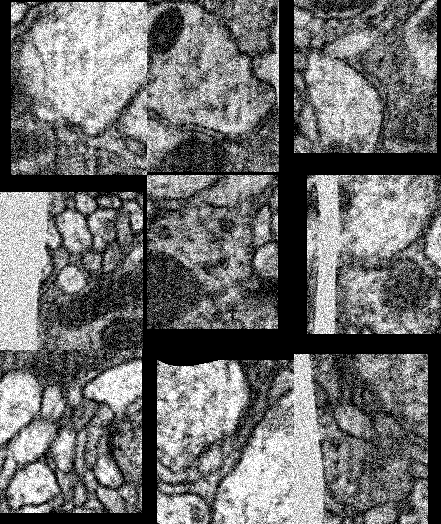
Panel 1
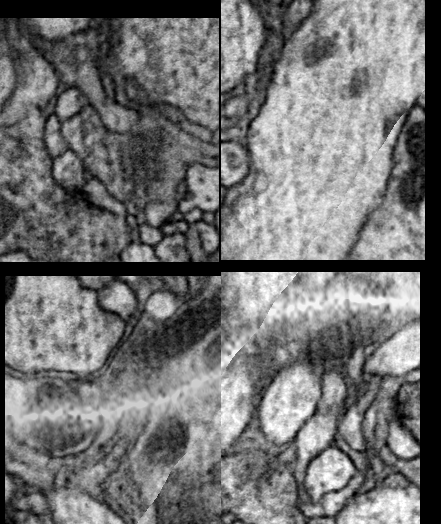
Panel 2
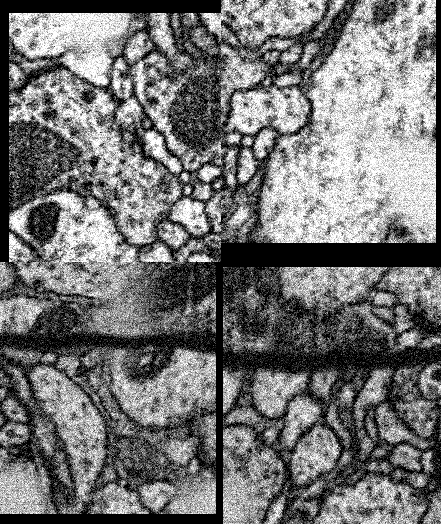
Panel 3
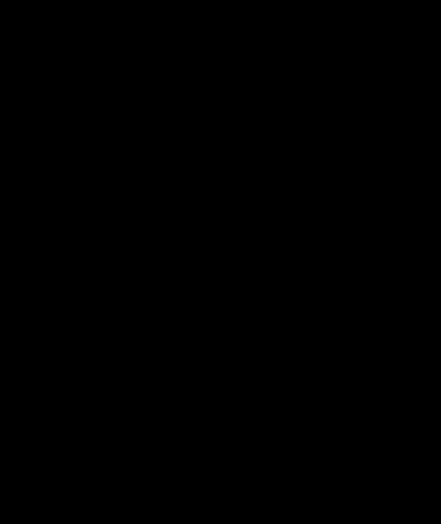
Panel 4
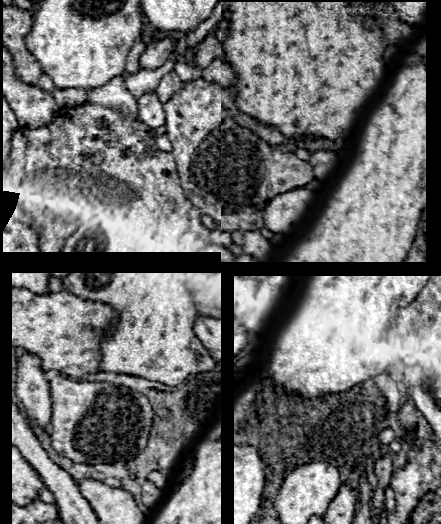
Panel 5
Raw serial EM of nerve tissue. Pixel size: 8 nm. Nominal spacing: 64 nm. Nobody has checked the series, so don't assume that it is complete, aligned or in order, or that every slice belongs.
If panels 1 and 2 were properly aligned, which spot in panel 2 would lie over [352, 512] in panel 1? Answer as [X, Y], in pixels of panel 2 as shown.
[134, 209]

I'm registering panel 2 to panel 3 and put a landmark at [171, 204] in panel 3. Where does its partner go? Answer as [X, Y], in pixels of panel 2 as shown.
[120, 248]

